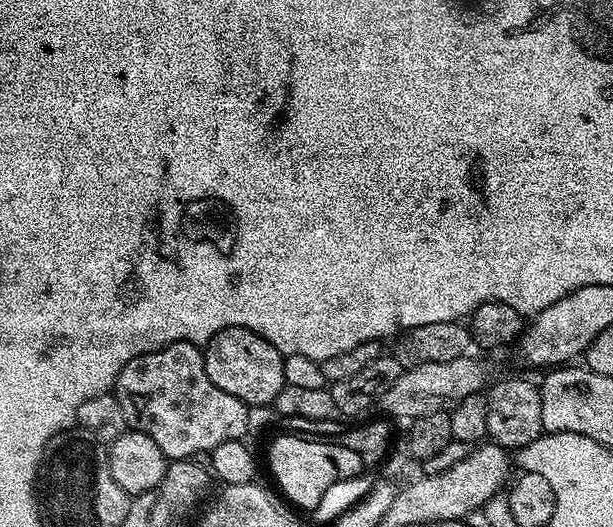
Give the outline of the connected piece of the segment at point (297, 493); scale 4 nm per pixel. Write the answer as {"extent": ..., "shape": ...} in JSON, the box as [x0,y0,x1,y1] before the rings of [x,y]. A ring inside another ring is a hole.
{"extent":[269,434,363,509],"shape":[[[284,434],[269,448],[269,472],[280,495],[294,509],[317,508],[336,484],[353,480],[363,471],[359,454],[325,438]]]}

